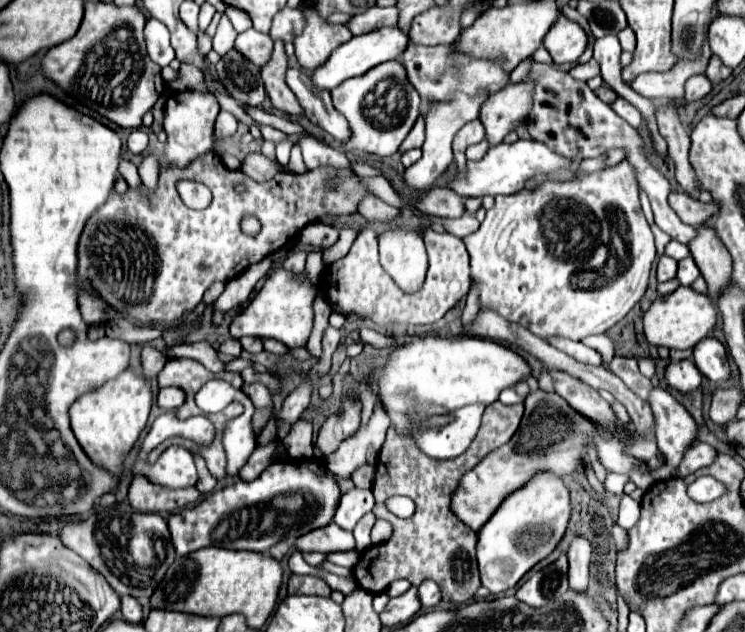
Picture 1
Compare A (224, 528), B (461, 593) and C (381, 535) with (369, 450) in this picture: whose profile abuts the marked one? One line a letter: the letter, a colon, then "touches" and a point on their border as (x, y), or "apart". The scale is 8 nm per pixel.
A: touches (325, 464)
B: touches (381, 445)
C: apart

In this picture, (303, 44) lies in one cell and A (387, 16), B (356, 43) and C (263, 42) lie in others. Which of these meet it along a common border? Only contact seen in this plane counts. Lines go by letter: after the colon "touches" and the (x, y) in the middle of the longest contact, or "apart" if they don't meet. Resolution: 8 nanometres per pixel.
A: touches (349, 29)
B: touches (331, 54)
C: apart

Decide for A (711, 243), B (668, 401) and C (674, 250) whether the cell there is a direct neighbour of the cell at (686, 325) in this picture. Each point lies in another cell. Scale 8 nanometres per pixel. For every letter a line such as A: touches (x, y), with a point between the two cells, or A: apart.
A: touches (711, 297)
B: apart
C: apart

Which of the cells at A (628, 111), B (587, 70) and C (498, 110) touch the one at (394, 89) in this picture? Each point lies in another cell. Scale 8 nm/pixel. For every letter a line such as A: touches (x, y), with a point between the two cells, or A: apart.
A: apart
B: apart
C: apart

